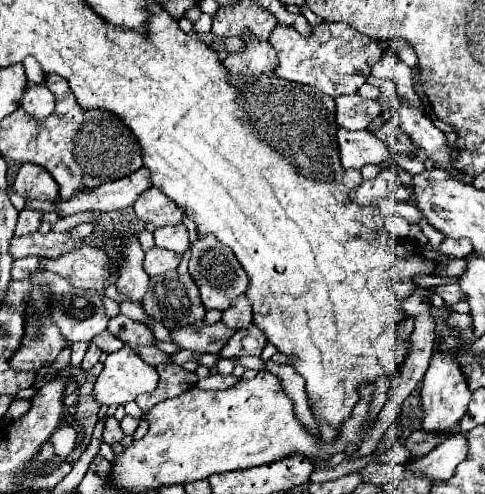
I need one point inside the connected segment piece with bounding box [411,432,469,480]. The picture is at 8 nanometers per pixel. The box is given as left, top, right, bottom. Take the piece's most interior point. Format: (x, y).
(441, 462)

